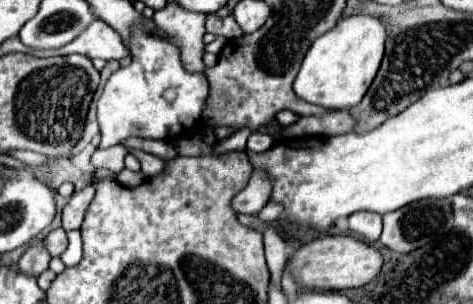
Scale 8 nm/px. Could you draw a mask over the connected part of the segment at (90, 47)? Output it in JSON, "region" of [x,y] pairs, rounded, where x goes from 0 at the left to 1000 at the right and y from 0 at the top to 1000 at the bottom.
{"region":[[[197,69],[163,128],[154,128],[137,155],[129,155],[121,168],[95,168],[87,181],[104,188],[104,181],[150,181],[150,174],[167,174],[188,194],[209,188],[222,201],[230,201],[230,194],[256,201],[268,181],[268,161],[247,102],[239,102],[218,69]]]}

